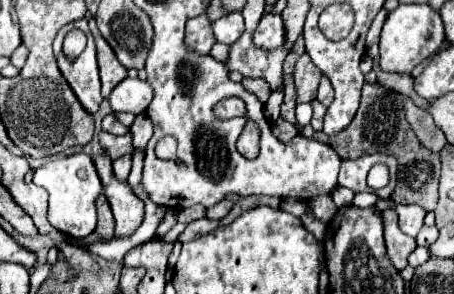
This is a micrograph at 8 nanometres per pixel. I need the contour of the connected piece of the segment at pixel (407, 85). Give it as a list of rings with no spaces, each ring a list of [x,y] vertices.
[[[375,60],[373,61],[377,73],[377,80],[383,87],[408,96],[415,102],[415,104],[417,104],[417,106],[421,106],[421,108],[427,108],[427,106],[429,106],[429,102],[425,102],[423,98],[419,98],[414,91],[414,78],[411,74],[401,75],[397,73],[383,72],[379,66],[379,60],[377,60],[377,64],[375,64]]]

